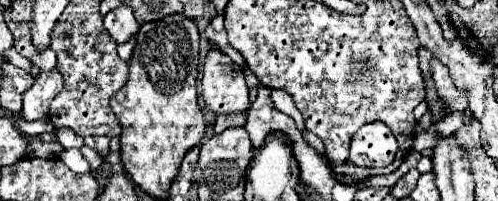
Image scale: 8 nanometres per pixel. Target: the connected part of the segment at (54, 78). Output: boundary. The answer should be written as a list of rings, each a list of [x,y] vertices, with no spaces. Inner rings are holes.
[[[57,68],[51,72],[41,72],[41,76],[35,78],[35,84],[23,96],[21,116],[29,122],[47,120],[49,104],[61,90],[63,90],[63,78],[57,72]]]

